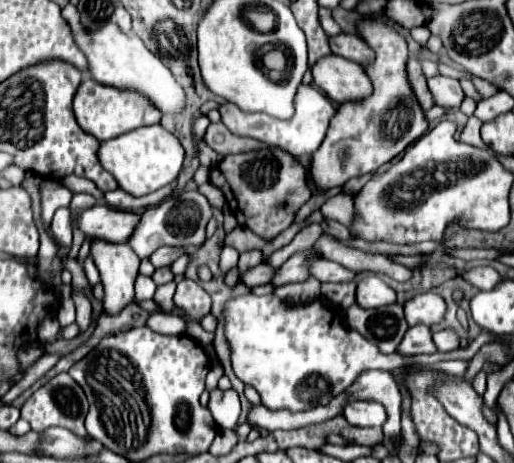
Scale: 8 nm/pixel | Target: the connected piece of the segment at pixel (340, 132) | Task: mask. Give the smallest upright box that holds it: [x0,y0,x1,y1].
[308,18,428,190]

